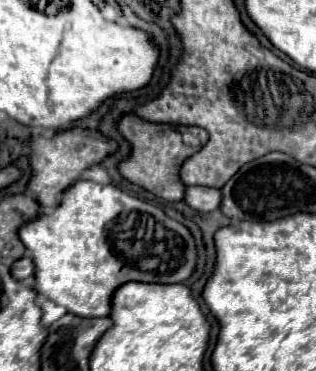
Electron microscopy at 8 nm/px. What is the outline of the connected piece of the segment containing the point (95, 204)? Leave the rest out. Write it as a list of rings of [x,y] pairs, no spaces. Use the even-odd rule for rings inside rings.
[[[79,179],[61,197],[55,213],[41,213],[31,223],[23,225],[19,237],[35,261],[35,289],[57,305],[67,307],[79,317],[107,317],[111,313],[111,297],[115,289],[127,281],[143,283],[183,283],[197,265],[197,249],[191,231],[167,217],[159,207],[123,193],[113,185],[99,185]],[[99,307],[99,315],[91,315]]]

